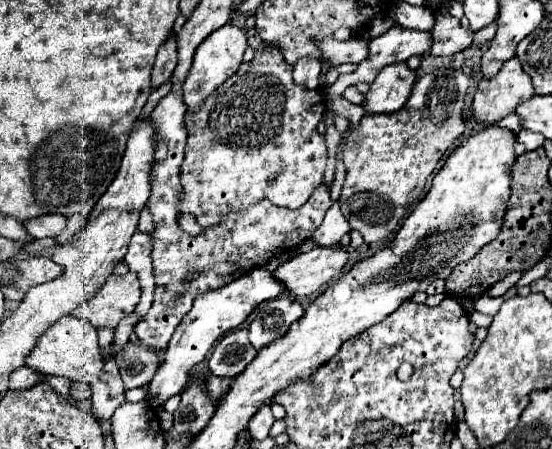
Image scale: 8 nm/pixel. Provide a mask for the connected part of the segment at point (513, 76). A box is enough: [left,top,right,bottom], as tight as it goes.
[472,57,534,125]

